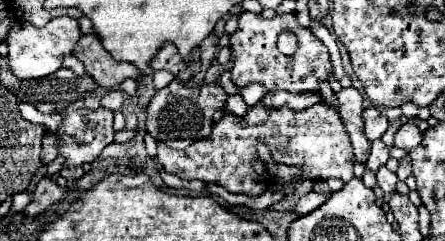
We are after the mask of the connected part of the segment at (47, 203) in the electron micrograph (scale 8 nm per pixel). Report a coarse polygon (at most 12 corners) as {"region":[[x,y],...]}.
{"region":[[41,178],[33,190],[27,216],[49,210],[61,202],[67,188]]}

